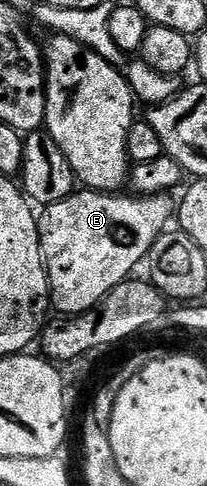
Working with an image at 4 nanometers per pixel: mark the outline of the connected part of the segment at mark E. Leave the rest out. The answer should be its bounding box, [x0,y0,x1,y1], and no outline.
[37,188,175,316]

